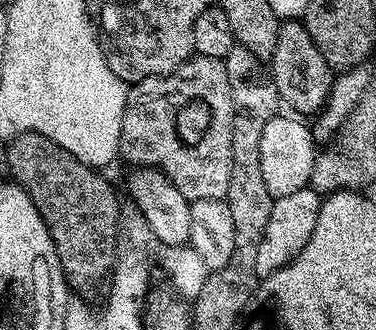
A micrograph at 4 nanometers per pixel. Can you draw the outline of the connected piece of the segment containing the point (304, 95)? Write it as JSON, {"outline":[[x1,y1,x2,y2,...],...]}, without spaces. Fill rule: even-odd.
{"outline":[[297,19,279,22,276,53,272,53,268,61,268,70,270,76,274,78,279,100,285,106,287,103,291,107,289,108,291,112,302,117,317,116,326,106,326,98,330,96,330,86,336,78,328,61,324,61,323,55,320,54,320,49,316,49,316,41,312,41,305,22]]}

